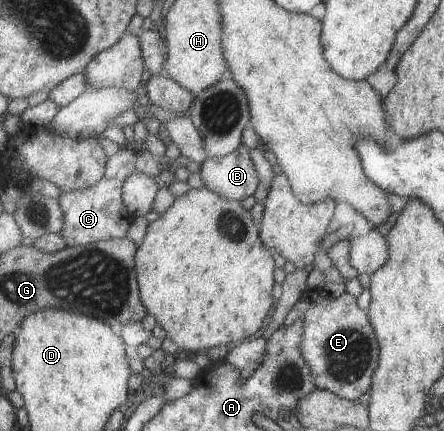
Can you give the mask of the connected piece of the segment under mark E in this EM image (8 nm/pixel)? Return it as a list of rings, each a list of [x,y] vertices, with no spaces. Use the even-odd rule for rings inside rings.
[[[323,287],[313,288],[303,296],[289,312],[289,317],[297,321],[305,319],[306,326],[302,352],[307,363],[316,375],[316,384],[321,390],[331,390],[342,398],[357,400],[368,398],[371,394],[373,376],[380,366],[380,341],[370,320],[369,310],[357,305],[357,297],[345,292],[338,298],[323,290]]]

